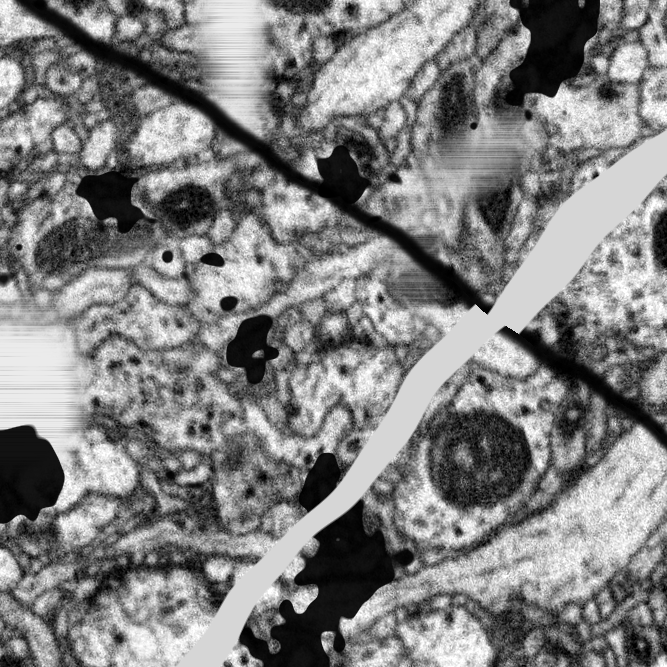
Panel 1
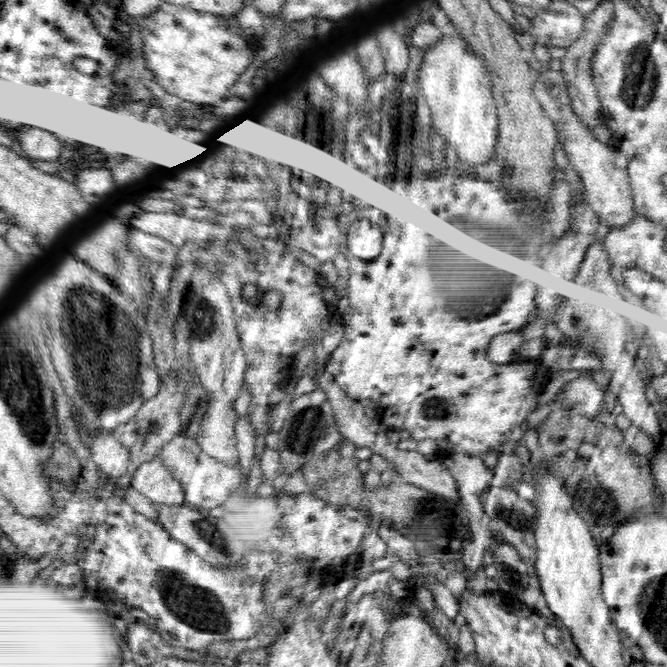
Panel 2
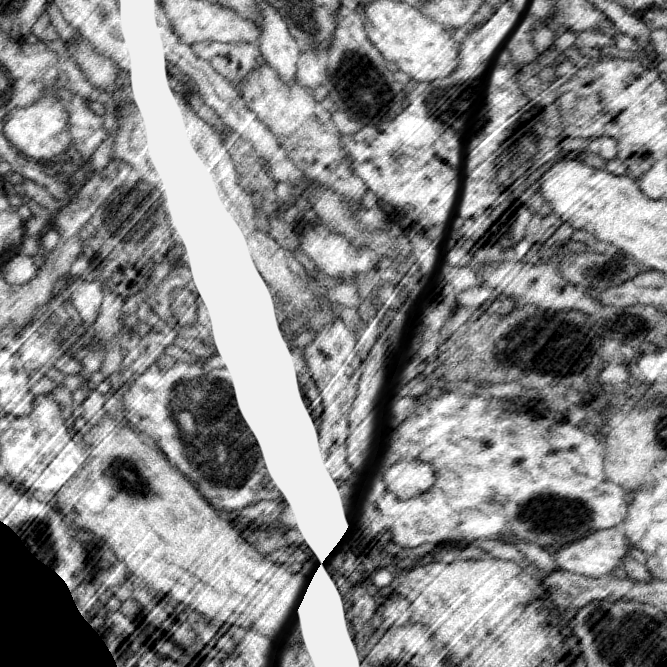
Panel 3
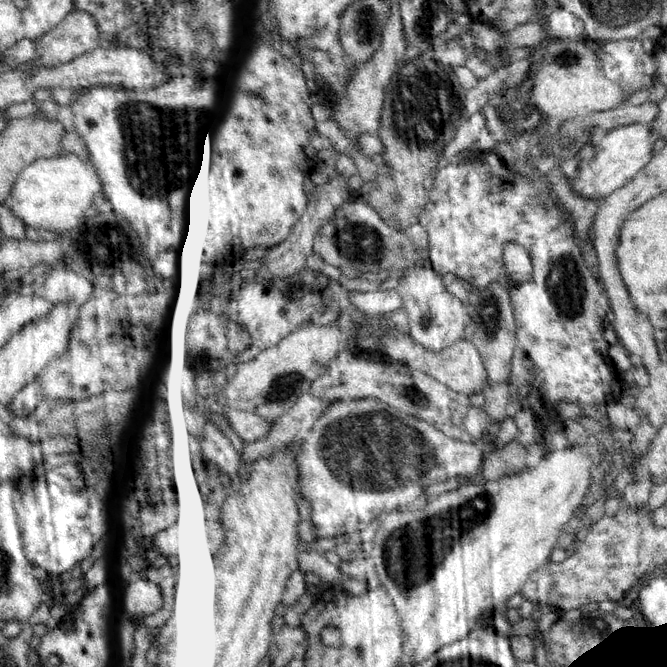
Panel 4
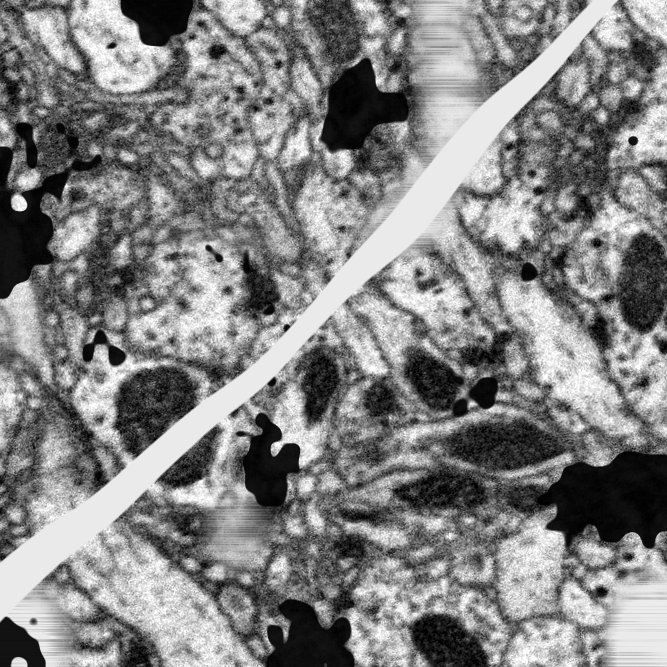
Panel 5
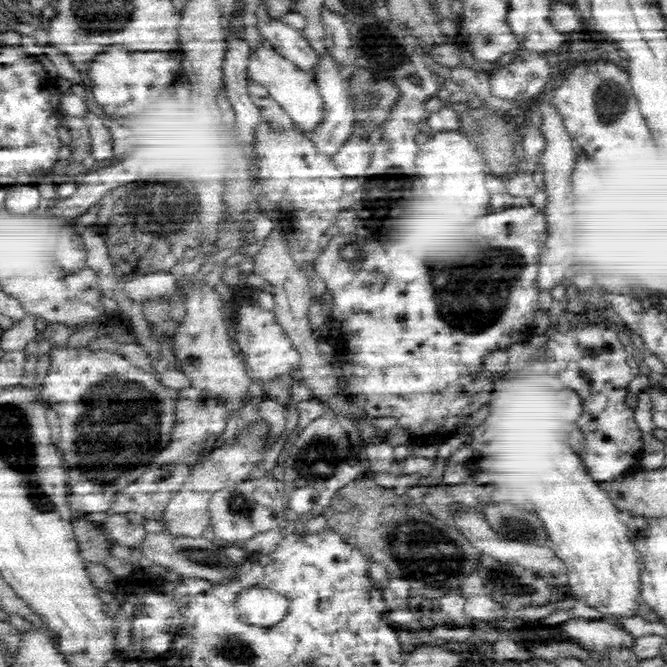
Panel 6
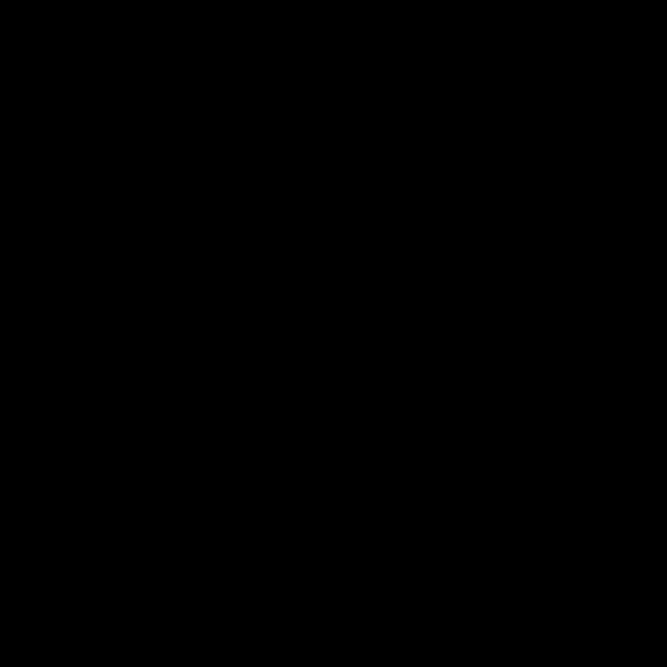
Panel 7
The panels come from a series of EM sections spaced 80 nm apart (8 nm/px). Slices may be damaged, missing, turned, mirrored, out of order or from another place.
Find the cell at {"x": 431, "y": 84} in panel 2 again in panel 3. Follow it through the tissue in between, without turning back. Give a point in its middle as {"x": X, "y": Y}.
{"x": 422, "y": 50}

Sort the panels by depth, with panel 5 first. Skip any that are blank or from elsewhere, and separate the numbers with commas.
5, 1, 3, 6, 4, 2

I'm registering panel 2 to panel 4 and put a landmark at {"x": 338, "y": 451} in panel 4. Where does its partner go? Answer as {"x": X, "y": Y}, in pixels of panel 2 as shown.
{"x": 108, "y": 313}

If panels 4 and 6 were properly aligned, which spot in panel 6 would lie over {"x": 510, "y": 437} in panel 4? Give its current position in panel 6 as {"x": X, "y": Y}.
{"x": 103, "y": 544}

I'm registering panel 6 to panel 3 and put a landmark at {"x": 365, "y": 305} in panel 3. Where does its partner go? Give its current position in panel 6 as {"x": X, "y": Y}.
{"x": 262, "y": 391}

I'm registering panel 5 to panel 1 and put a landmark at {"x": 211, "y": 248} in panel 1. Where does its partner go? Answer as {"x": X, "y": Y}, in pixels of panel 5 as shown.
{"x": 337, "y": 170}

